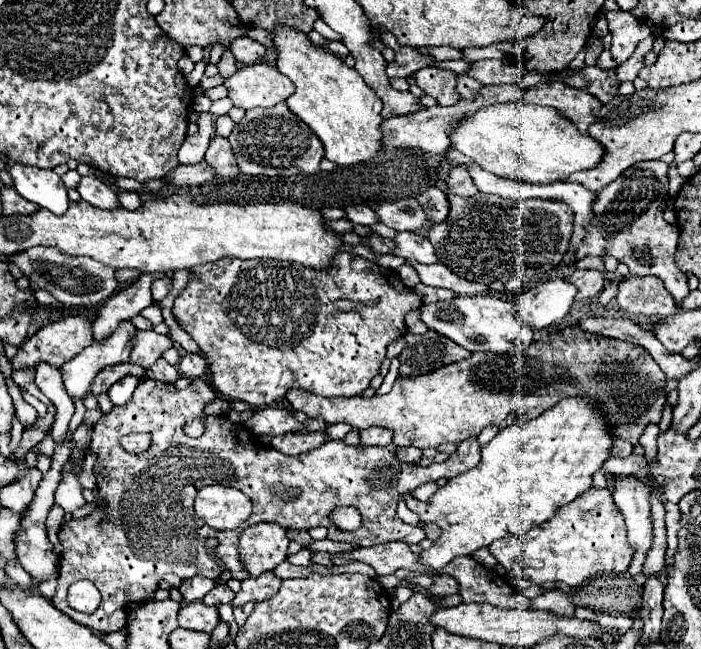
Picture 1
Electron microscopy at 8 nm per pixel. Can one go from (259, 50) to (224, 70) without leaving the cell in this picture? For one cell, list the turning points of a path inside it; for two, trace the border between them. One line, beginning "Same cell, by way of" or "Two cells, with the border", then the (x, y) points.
Two cells, with the border (228, 49), (231, 50), (231, 52), (233, 53), (236, 63), (239, 66)

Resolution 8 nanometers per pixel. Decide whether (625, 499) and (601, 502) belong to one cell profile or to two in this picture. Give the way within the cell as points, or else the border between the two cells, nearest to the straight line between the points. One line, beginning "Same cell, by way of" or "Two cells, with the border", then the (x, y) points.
Two cells, with the border (612, 492), (613, 500), (624, 516), (628, 543), (634, 548), (634, 557), (632, 557), (628, 571)

